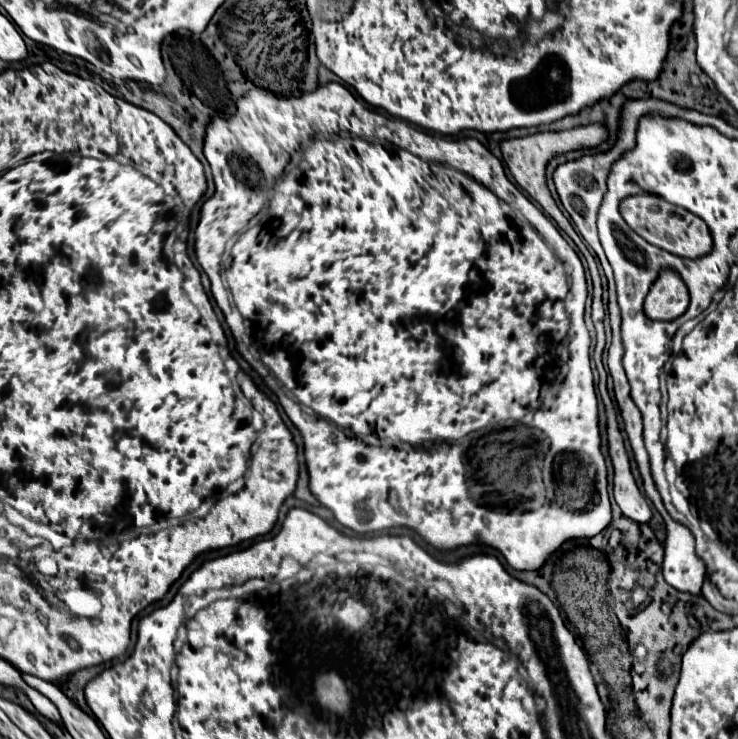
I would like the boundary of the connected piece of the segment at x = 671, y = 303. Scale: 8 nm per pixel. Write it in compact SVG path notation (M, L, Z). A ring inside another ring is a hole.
M662 272L660 280L652 284L645 300L643 309L648 318L654 320L674 320L680 312L688 308L688 290L682 278L676 272Z

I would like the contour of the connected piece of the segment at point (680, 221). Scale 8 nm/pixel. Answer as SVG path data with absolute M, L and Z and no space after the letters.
M652 194L630 196L630 198L622 200L620 212L622 212L622 218L626 220L626 224L634 232L638 232L644 240L648 240L650 244L654 244L662 250L668 250L678 256L690 256L690 258L704 256L712 250L712 234L710 234L706 222L700 216L696 216L680 206L674 206L658 196L652 196Z

